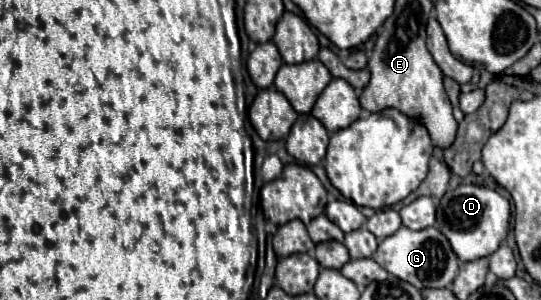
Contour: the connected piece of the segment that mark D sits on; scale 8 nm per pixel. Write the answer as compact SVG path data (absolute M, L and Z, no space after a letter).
M465 184L455 190L449 190L439 200L435 228L439 228L447 236L459 260L469 262L469 260L489 256L499 248L499 244L507 238L509 218L511 218L511 210L507 198L503 198L491 188Z

